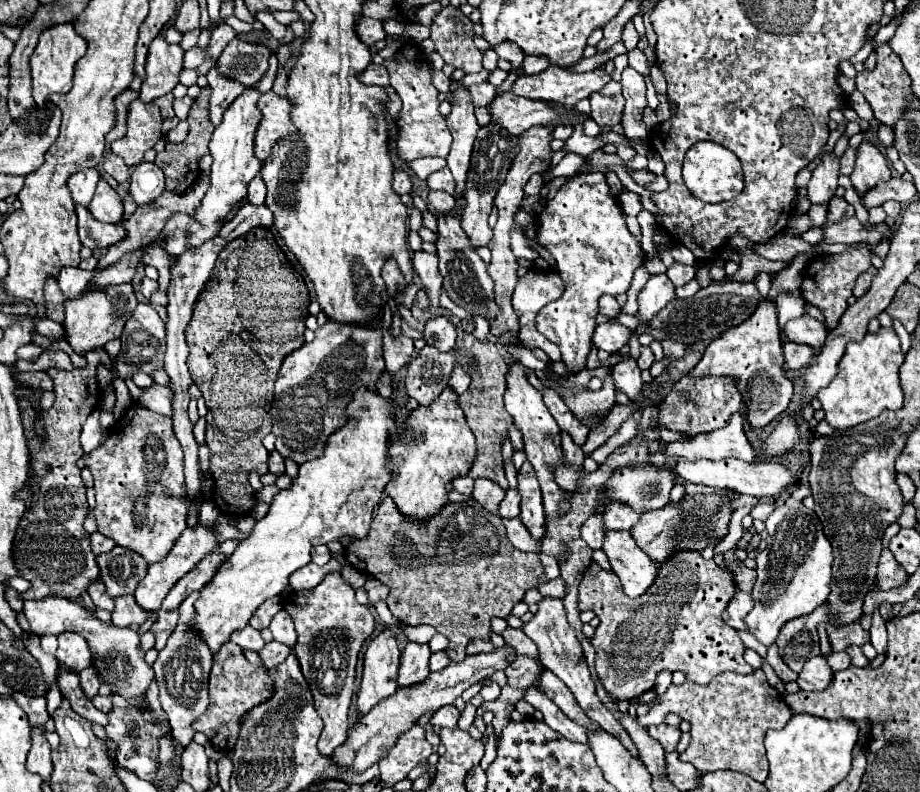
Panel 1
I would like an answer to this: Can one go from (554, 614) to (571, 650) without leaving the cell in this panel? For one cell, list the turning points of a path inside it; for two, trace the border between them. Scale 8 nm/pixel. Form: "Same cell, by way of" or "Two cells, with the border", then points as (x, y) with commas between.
Same cell, by way of (564, 639)

